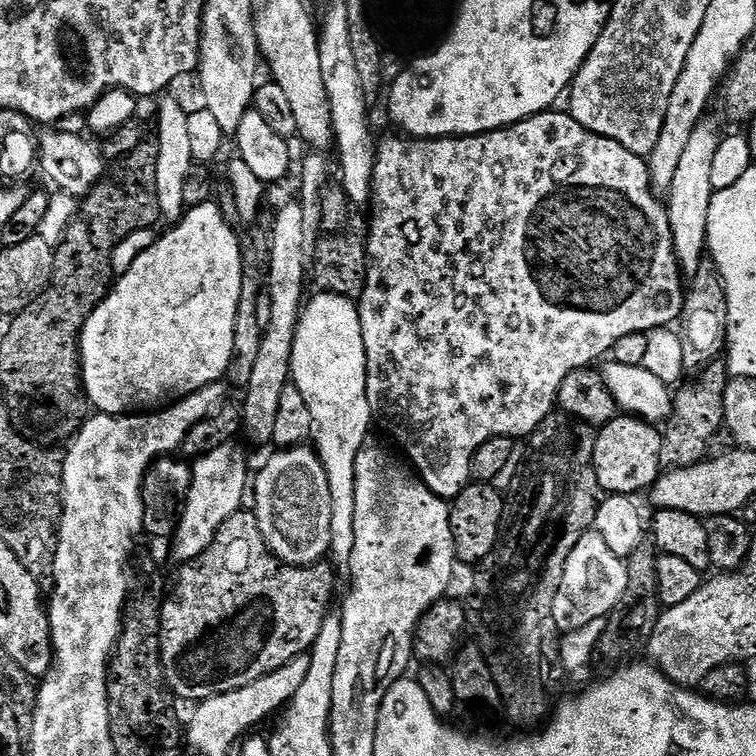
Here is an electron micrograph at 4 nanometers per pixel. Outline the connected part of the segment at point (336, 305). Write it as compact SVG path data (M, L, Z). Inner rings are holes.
M323 290L307 301L300 313L292 351L291 383L302 390L302 399L310 409L311 439L320 455L330 482L331 559L351 565L354 550L354 462L369 439L368 427L374 424L366 394L366 346L362 342L362 322L357 301Z

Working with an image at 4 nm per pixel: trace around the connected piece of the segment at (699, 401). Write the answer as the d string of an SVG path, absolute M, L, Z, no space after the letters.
M717 362L699 372L693 384L685 383L679 389L681 392L675 393L672 414L666 424L668 429L665 427L662 432L664 441L660 462L665 469L689 468L709 459L708 447L712 444L714 434L724 427L724 391L729 379L727 363Z

